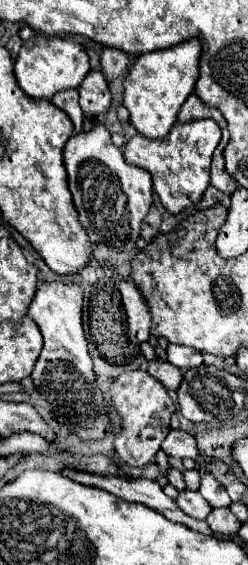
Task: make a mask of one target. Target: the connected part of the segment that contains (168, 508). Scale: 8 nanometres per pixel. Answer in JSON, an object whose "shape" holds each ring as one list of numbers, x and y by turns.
{"shape":[[60,471,64,473,64,477,76,481,76,483,82,483,82,485,90,485,90,487,98,487,98,489,104,489,128,503,140,503,140,505,146,505,158,513,162,513,166,519,174,521,174,523,182,523,198,533,204,533,204,535,214,535,206,521,196,521,188,515,184,515,184,511,180,511,180,507,176,505,174,499,170,499,162,487,150,479,128,479,128,477,118,477,118,475,92,475,92,473,86,473,86,471]]}

